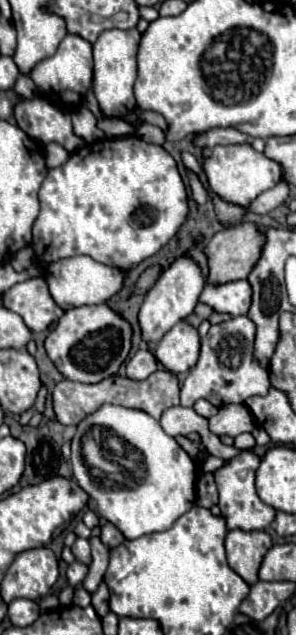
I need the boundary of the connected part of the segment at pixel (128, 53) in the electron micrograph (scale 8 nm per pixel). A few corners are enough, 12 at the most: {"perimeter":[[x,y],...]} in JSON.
{"perimeter":[[104,30],[94,42],[94,94],[104,116],[136,108],[142,34]]}

